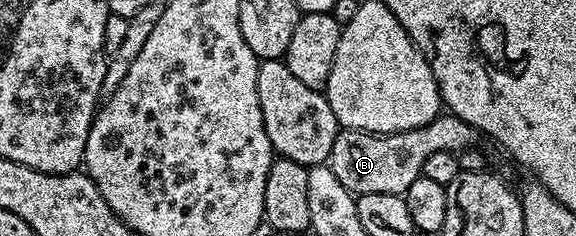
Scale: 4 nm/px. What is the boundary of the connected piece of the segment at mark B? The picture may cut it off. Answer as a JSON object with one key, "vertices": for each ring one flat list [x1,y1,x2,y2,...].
{"vertices":[[450,111,421,127,400,133,366,133,360,129,340,128,329,164,333,175,337,175,337,179,341,179,351,193,403,195,413,179,423,176,425,159,442,149,459,151,474,146,475,137,477,130]]}

